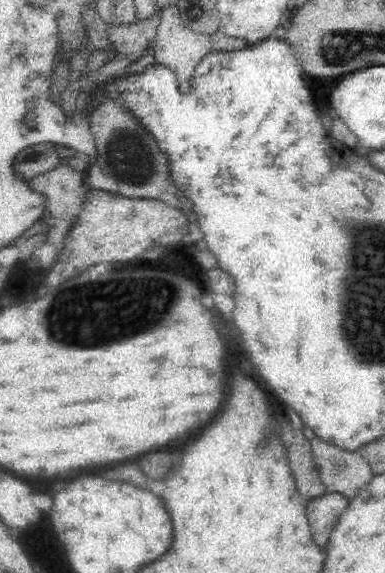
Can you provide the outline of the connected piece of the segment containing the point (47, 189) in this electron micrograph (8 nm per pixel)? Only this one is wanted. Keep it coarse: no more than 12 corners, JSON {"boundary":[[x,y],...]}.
{"boundary":[[68,164],[33,177],[47,199],[41,220],[74,224],[82,208],[77,190],[86,172]]}

